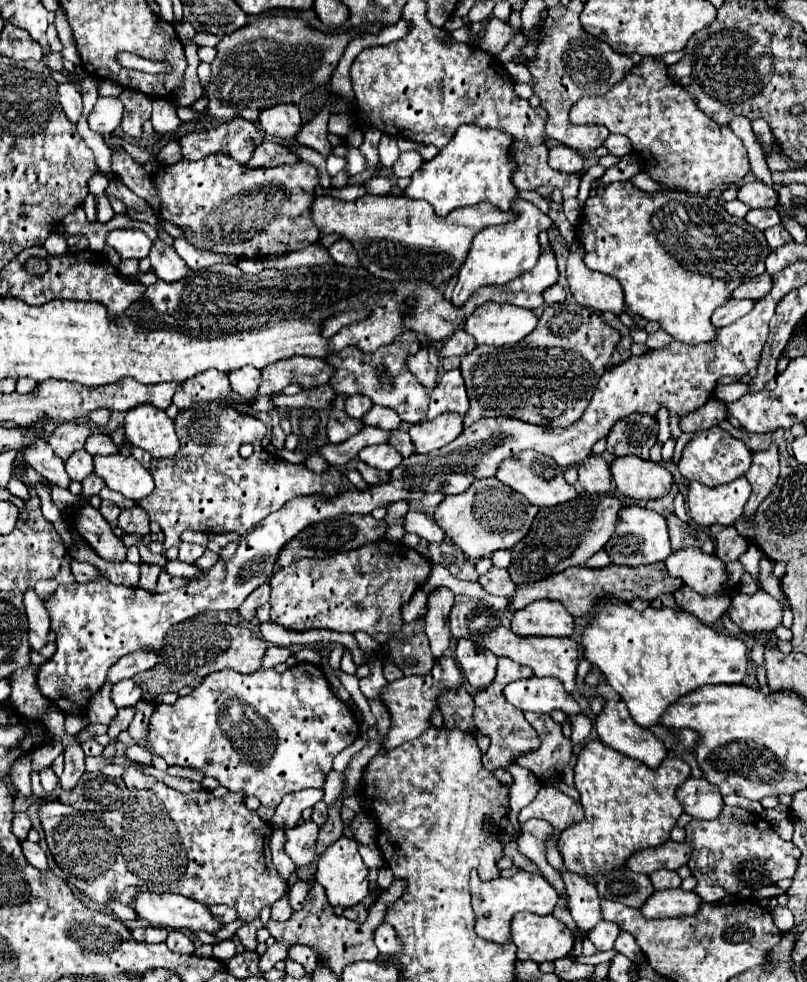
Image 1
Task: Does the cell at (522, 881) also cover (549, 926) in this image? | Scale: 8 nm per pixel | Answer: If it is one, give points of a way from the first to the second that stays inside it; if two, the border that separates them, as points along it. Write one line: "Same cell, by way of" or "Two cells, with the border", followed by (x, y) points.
Two cells, with the border (511, 942), (510, 923), (511, 920), (516, 916), (516, 913), (526, 912), (533, 913), (534, 915), (539, 916), (553, 914)

